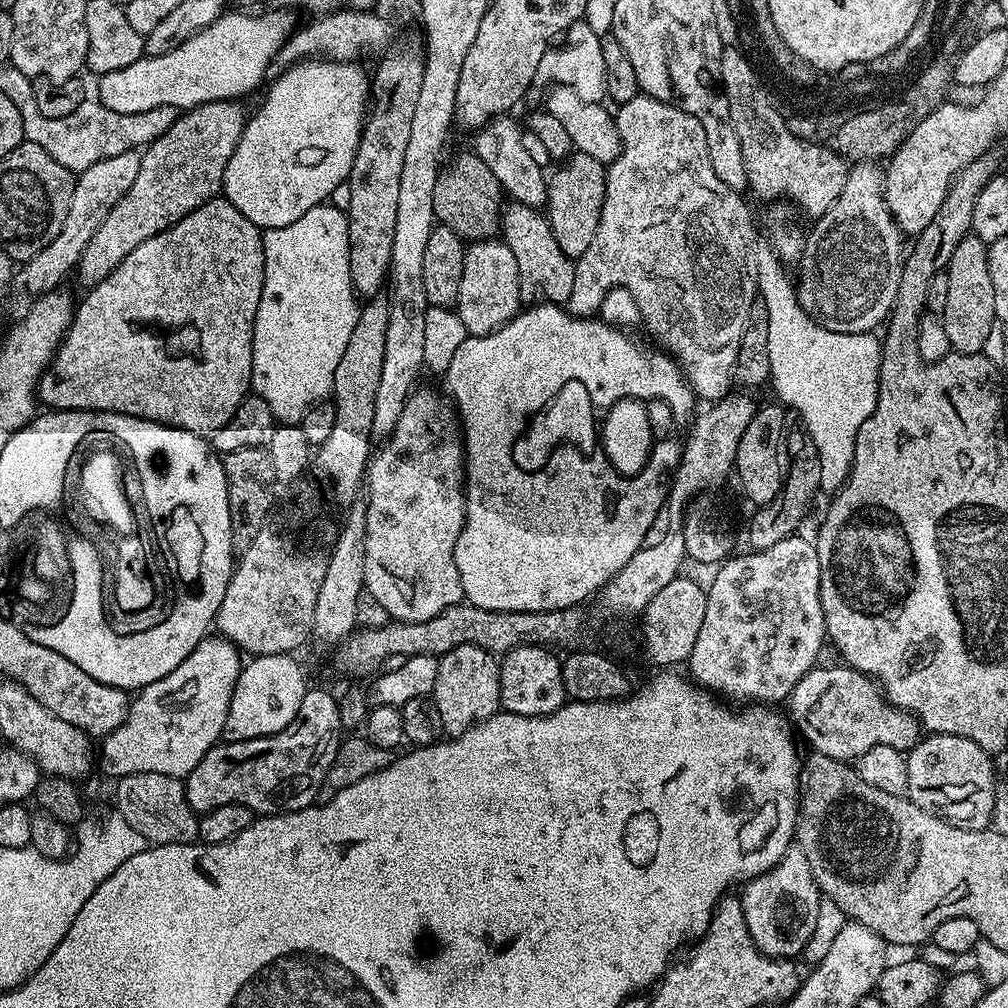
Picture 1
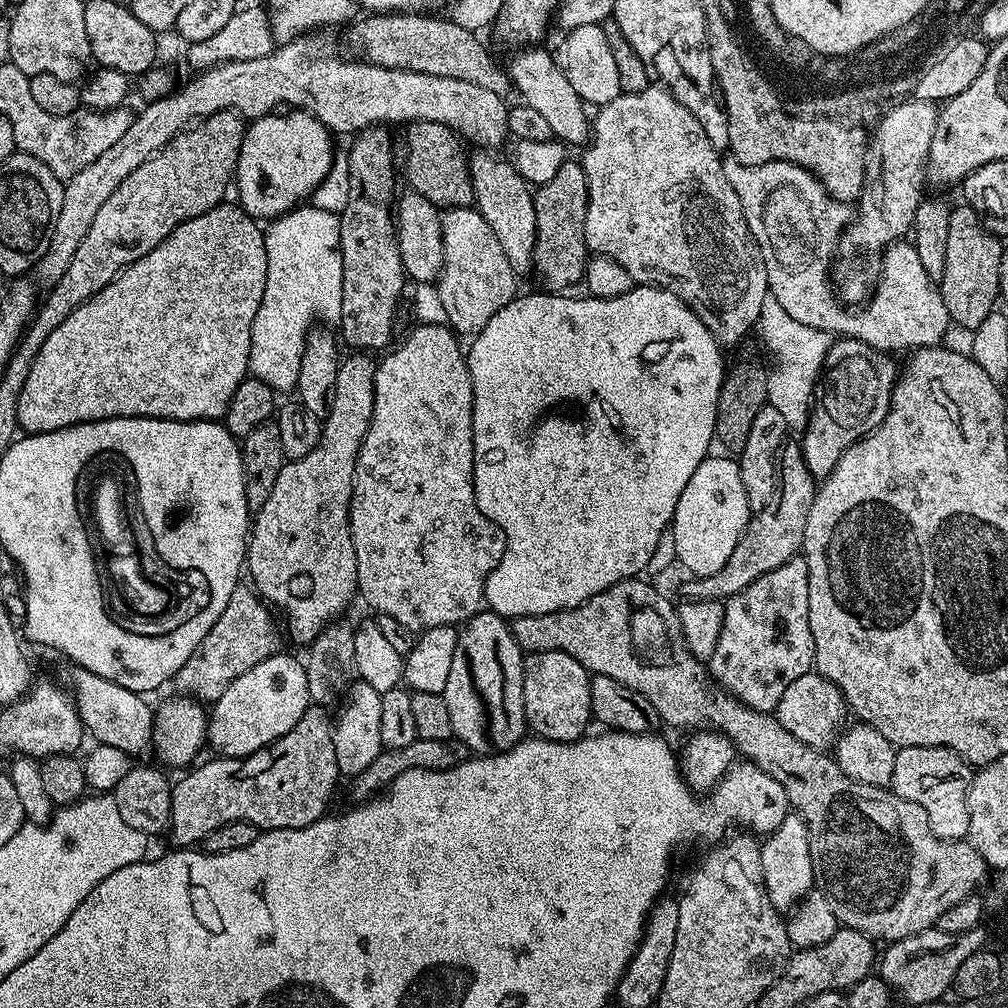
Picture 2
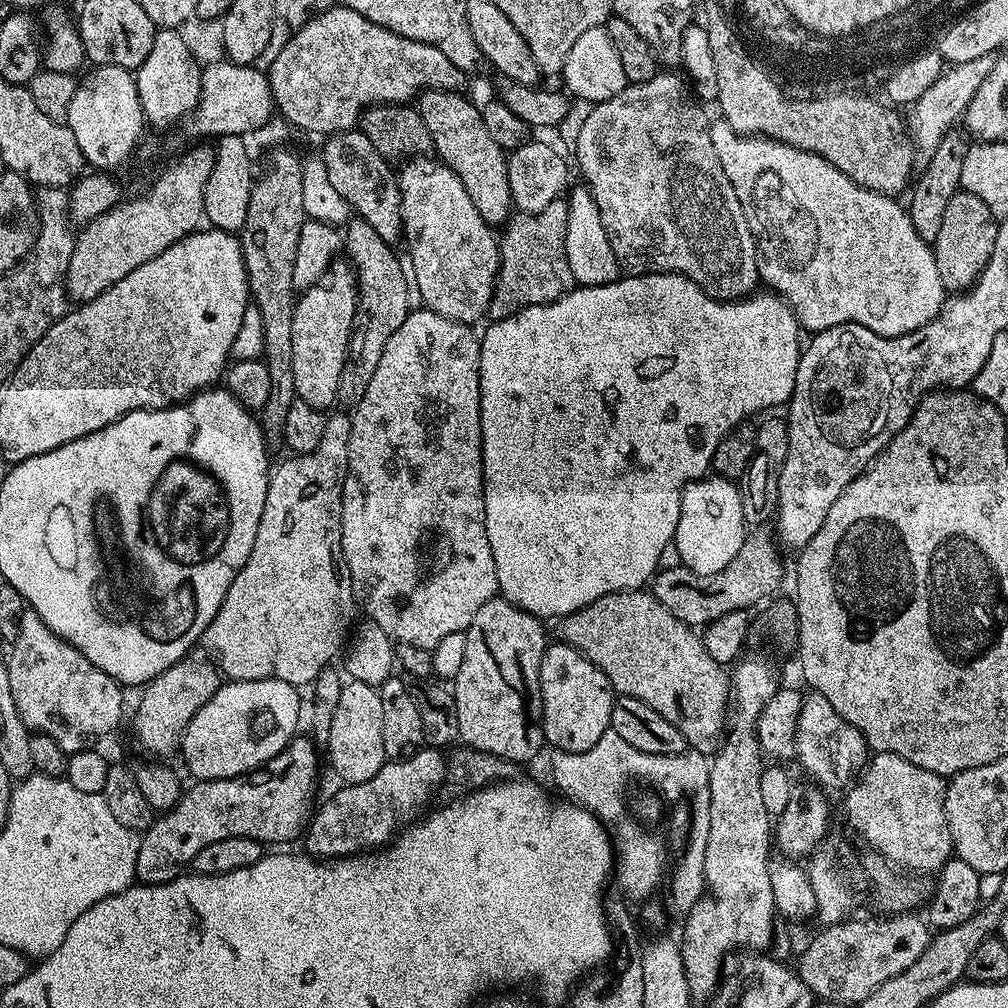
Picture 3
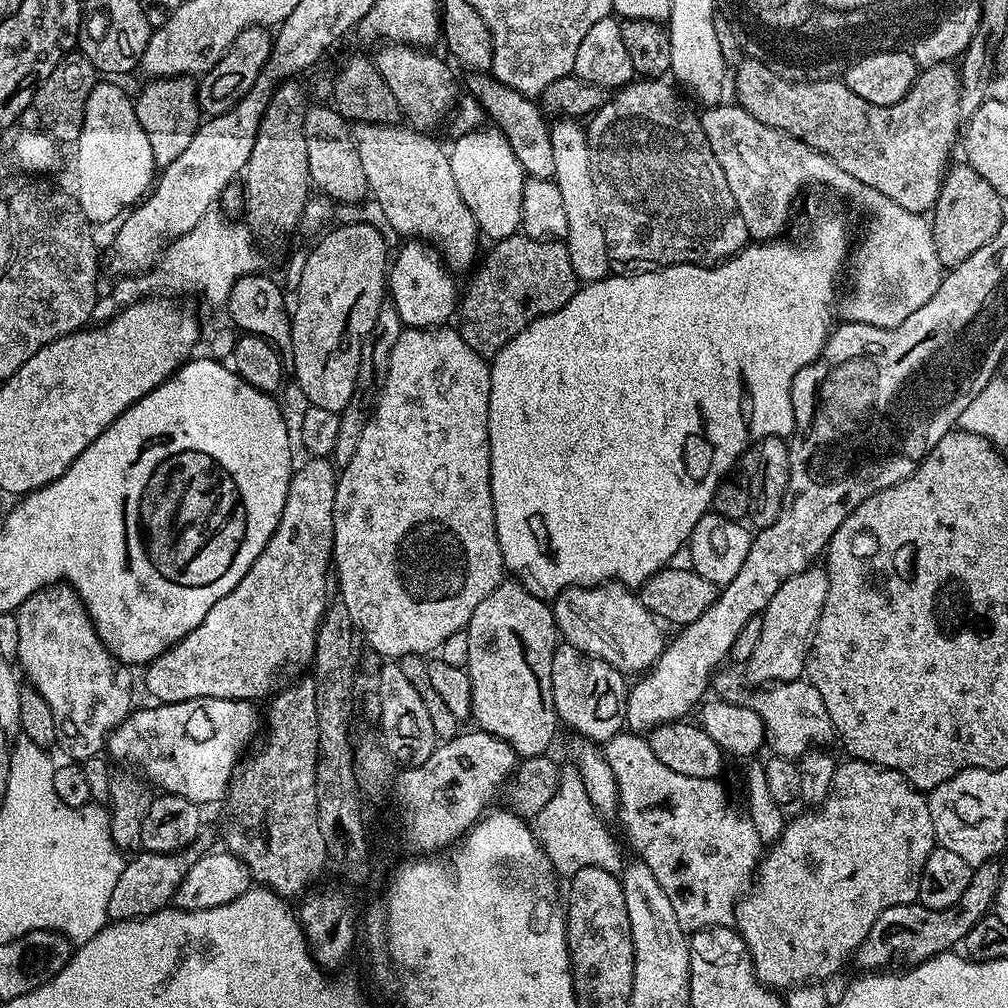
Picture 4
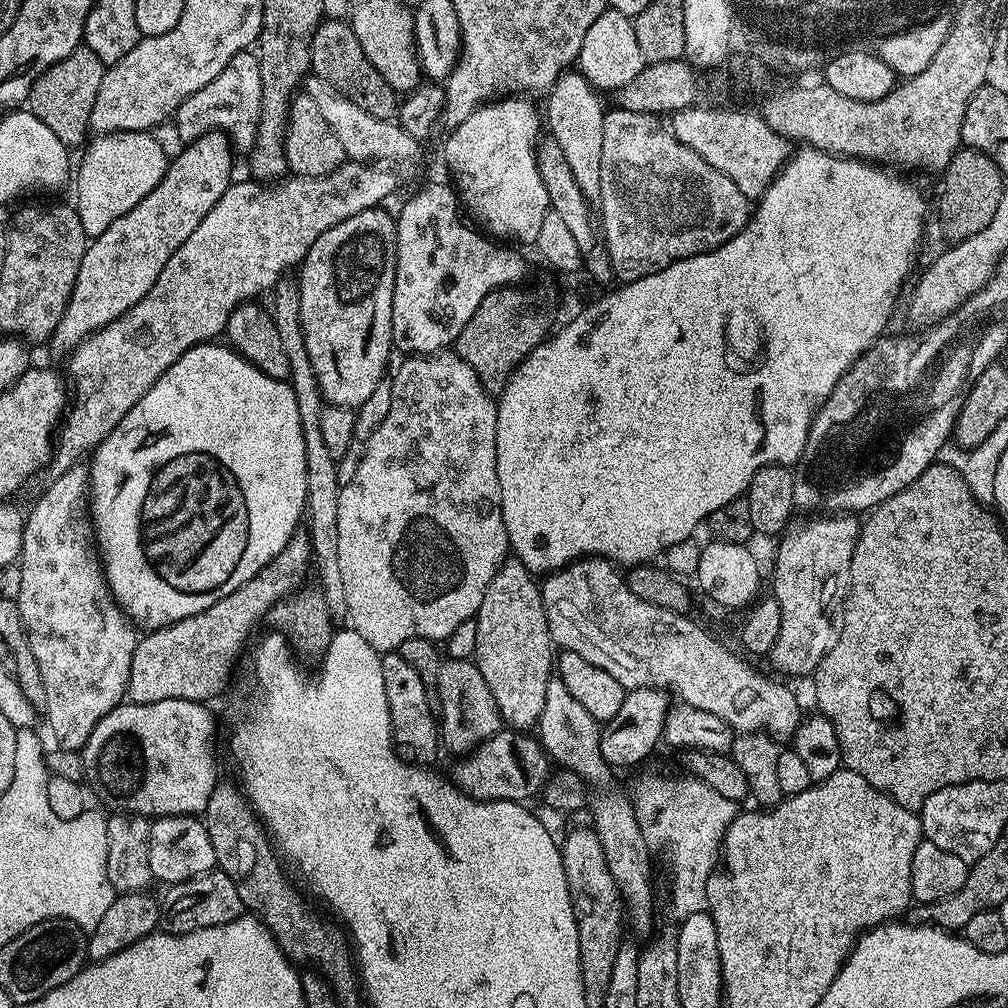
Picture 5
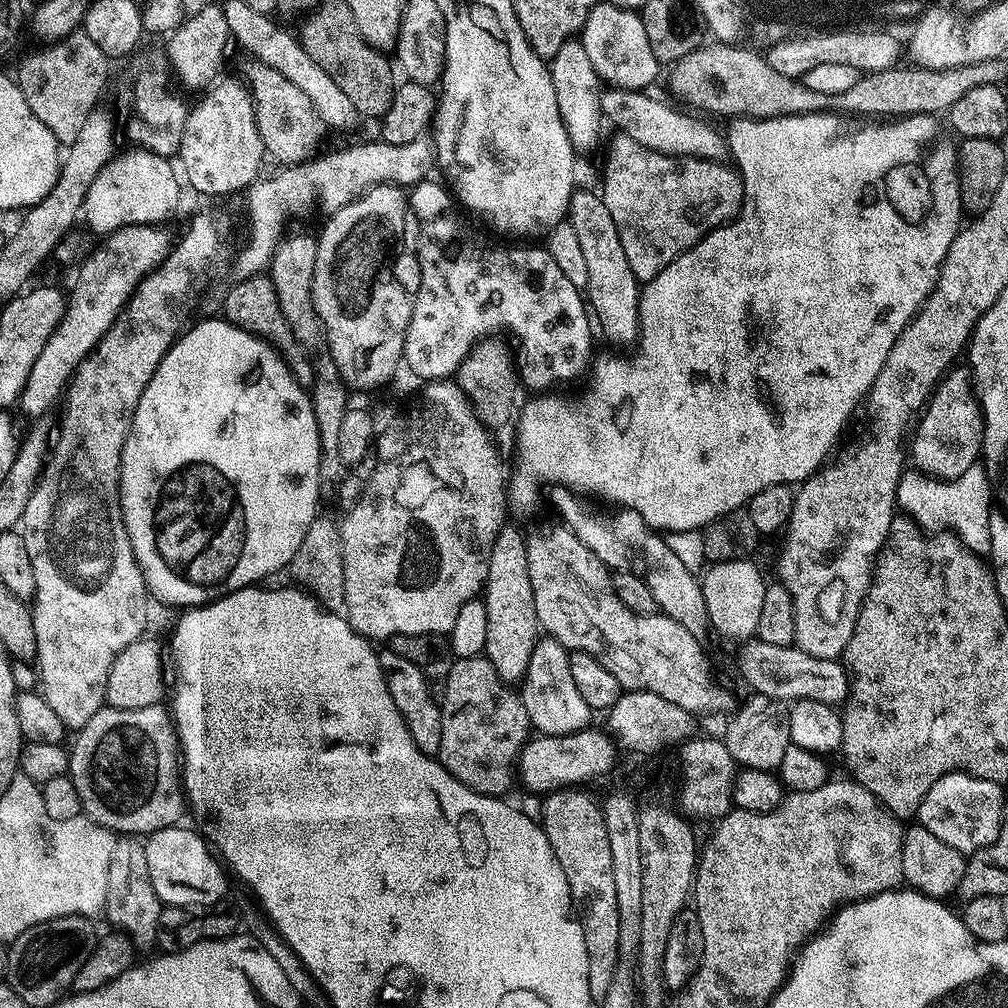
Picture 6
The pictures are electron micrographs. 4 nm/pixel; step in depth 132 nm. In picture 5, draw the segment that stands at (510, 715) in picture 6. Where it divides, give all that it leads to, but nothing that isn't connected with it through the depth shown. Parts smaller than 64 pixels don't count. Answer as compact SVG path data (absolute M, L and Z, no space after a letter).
M445 659L440 665L438 674L438 732L442 744L455 754L467 754L491 738L495 732L501 731L500 711L494 702L494 694L490 694L490 686L486 686L486 678L478 670L472 660Z

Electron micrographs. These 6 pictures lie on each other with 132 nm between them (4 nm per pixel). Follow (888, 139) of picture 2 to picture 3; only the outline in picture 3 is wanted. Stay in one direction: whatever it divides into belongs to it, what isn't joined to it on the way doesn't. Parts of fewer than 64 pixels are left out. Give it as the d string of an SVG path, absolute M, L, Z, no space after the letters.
M983 56L974 58L974 62L962 62L945 67L934 86L930 86L930 90L926 90L922 98L918 98L910 105L907 109L908 116L906 112L906 131L917 157L927 158L934 154L934 150L938 150L938 142L942 142L945 134L955 125L952 123L955 120L957 123L963 117L974 94L978 94L978 86L982 86L986 74L990 74L993 63L992 56Z

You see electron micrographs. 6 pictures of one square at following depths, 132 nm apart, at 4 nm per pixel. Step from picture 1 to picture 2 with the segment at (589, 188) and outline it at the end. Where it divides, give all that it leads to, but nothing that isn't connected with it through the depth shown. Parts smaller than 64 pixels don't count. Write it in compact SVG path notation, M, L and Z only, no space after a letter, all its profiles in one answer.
M565 159L562 170L550 178L550 182L539 185L534 192L534 214L536 215L536 241L532 263L535 275L540 275L540 280L545 289L552 294L560 294L565 290L572 290L575 284L579 285L584 279L584 268L590 259L588 244L584 240L586 230L586 210L588 209L588 183L584 173L583 163Z

